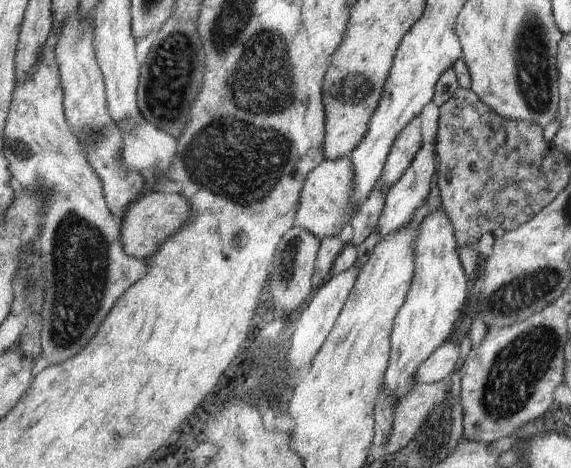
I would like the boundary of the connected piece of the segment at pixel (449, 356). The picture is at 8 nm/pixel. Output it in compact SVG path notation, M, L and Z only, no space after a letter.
M448 338L416 368L415 385L446 379L454 369L456 361L458 361L458 344Z

